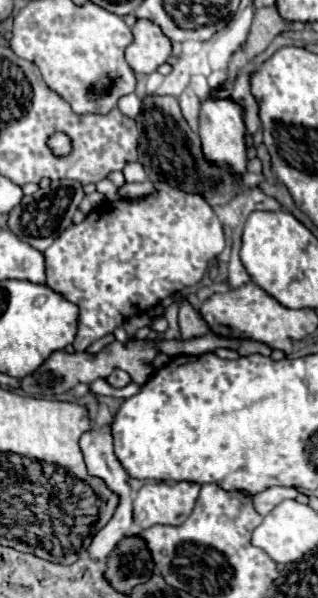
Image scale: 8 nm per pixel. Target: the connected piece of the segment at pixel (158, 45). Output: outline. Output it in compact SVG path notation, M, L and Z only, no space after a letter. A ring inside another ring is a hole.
M138 19L132 27L134 41L126 49L126 61L136 73L152 73L170 57L170 39L150 19Z

